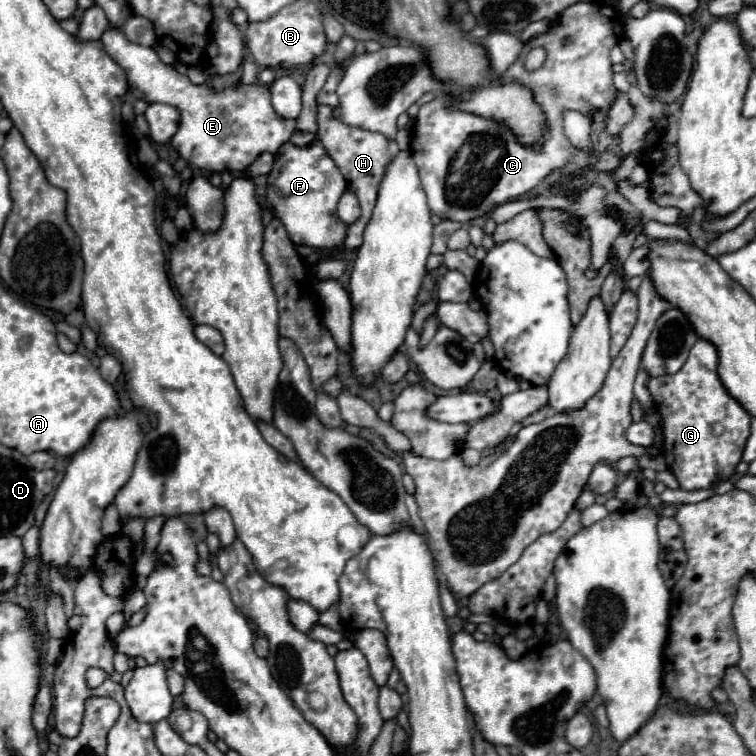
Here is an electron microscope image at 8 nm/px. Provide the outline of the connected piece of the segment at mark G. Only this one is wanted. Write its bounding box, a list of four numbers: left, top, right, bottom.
[648,339,752,491]

